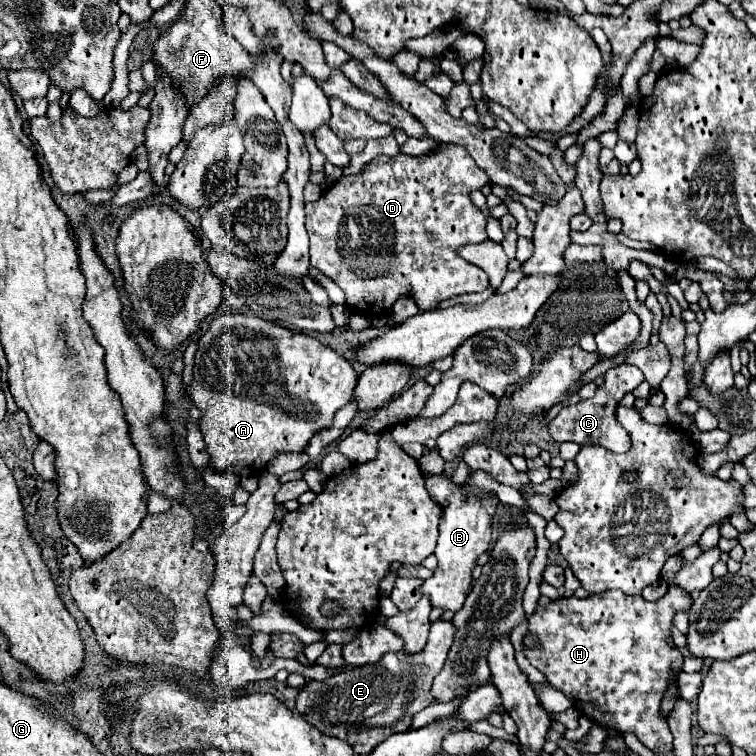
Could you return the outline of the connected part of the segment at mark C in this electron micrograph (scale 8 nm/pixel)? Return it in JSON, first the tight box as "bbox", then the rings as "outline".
{"bbox":[549,364,643,452],"outline":[[[621,364],[621,366],[613,366],[605,372],[605,382],[603,382],[603,388],[597,388],[595,396],[589,398],[589,400],[579,400],[577,404],[569,404],[565,406],[551,422],[549,422],[549,434],[551,438],[557,442],[557,444],[563,444],[563,442],[575,442],[579,446],[587,446],[587,444],[593,444],[593,446],[603,446],[611,452],[629,452],[631,448],[631,440],[629,440],[629,434],[625,432],[625,428],[617,422],[617,408],[619,408],[619,402],[621,398],[635,390],[641,382],[643,382],[643,372],[637,368],[637,366],[629,366],[629,364]]]}

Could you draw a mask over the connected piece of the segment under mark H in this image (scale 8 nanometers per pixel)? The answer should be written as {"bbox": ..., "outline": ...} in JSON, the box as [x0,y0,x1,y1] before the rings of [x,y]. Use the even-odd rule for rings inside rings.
{"bbox":[525,586,691,754],"outline":[[[671,586],[669,592],[657,600],[647,602],[643,596],[627,596],[617,590],[593,594],[585,600],[575,596],[549,602],[545,608],[537,606],[535,614],[529,618],[529,632],[535,634],[541,642],[539,648],[525,650],[527,660],[545,674],[547,682],[565,692],[573,706],[583,712],[591,722],[597,722],[603,728],[617,730],[619,734],[635,734],[651,752],[671,754],[673,736],[667,726],[667,720],[661,718],[661,700],[667,692],[671,670],[683,666],[683,656],[677,648],[669,644],[673,616],[677,610],[687,610],[691,606],[689,592]]]}

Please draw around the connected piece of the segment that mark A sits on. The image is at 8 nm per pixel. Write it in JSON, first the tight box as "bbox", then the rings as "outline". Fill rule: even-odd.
{"bbox":[187,314,357,478],"outline":[[[223,314],[209,324],[209,330],[199,340],[193,380],[187,386],[187,394],[203,412],[201,432],[211,456],[209,466],[245,478],[259,476],[267,462],[275,458],[275,452],[303,452],[311,436],[317,430],[329,428],[335,412],[353,398],[355,384],[357,372],[353,364],[337,356],[317,338],[287,330],[257,316]],[[279,364],[285,374],[285,392],[291,398],[279,396]]]}

